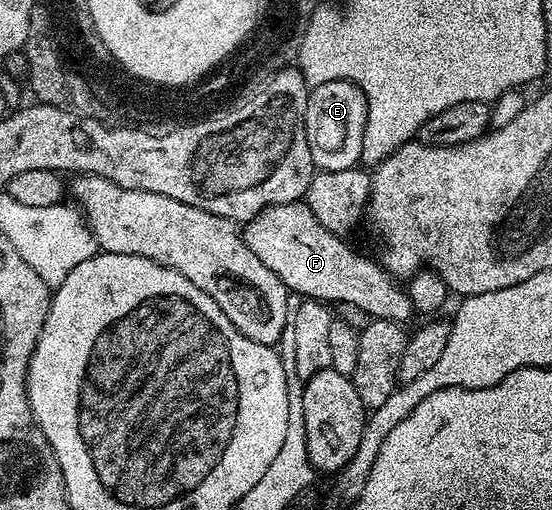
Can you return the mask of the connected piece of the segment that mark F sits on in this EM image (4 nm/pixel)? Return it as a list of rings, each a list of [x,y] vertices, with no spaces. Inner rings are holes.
[[[291,201],[281,205],[266,207],[259,215],[247,222],[242,229],[246,247],[282,279],[282,283],[293,294],[301,293],[299,296],[313,301],[325,303],[358,303],[362,311],[366,311],[377,321],[394,321],[397,323],[408,323],[414,317],[412,303],[408,298],[405,286],[399,280],[393,278],[392,274],[384,270],[383,265],[355,253],[347,244],[345,238],[334,235],[314,219],[314,211],[303,201]]]

